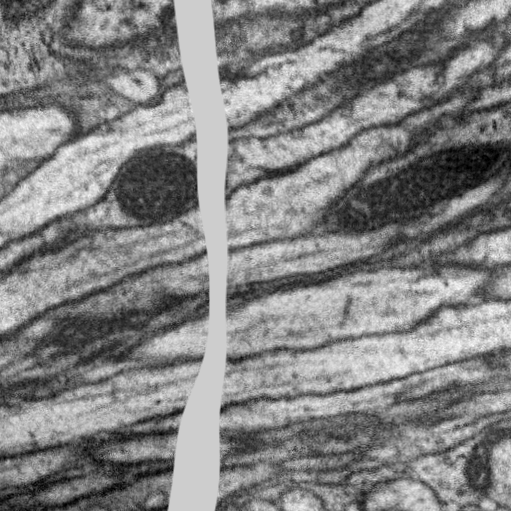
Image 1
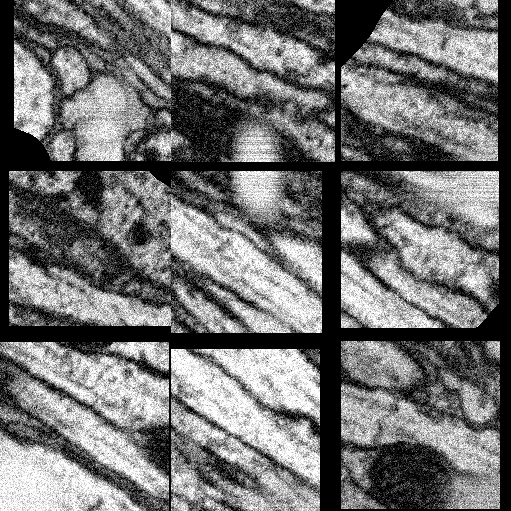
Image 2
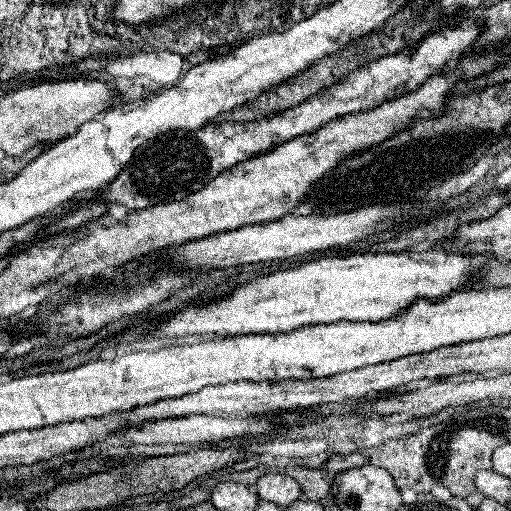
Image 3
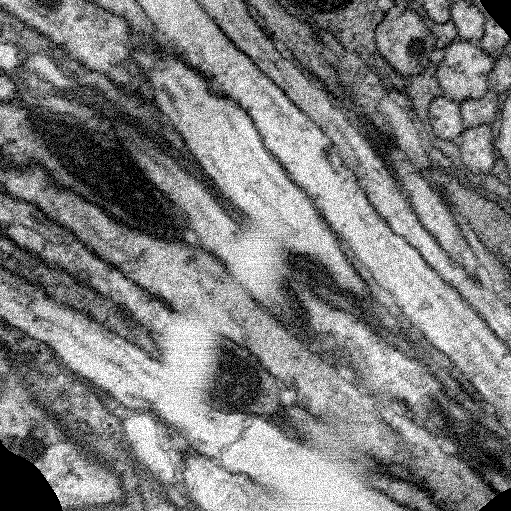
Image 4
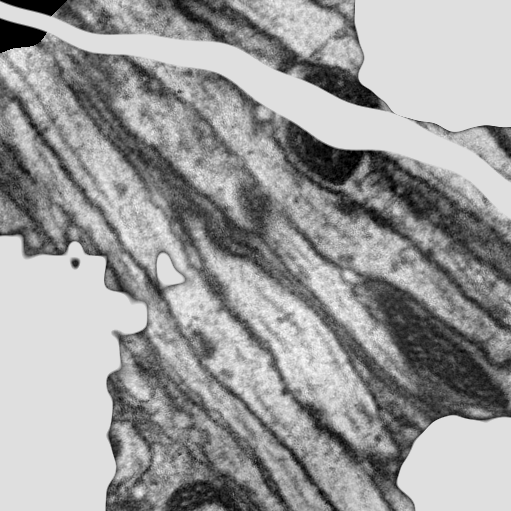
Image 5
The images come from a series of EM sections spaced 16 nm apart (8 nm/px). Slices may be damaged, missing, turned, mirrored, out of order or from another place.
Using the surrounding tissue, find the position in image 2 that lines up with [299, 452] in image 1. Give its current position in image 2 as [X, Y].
[147, 58]

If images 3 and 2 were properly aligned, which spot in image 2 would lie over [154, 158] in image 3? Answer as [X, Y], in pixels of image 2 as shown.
[406, 463]

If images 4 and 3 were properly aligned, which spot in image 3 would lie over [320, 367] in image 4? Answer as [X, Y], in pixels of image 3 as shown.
[127, 254]

